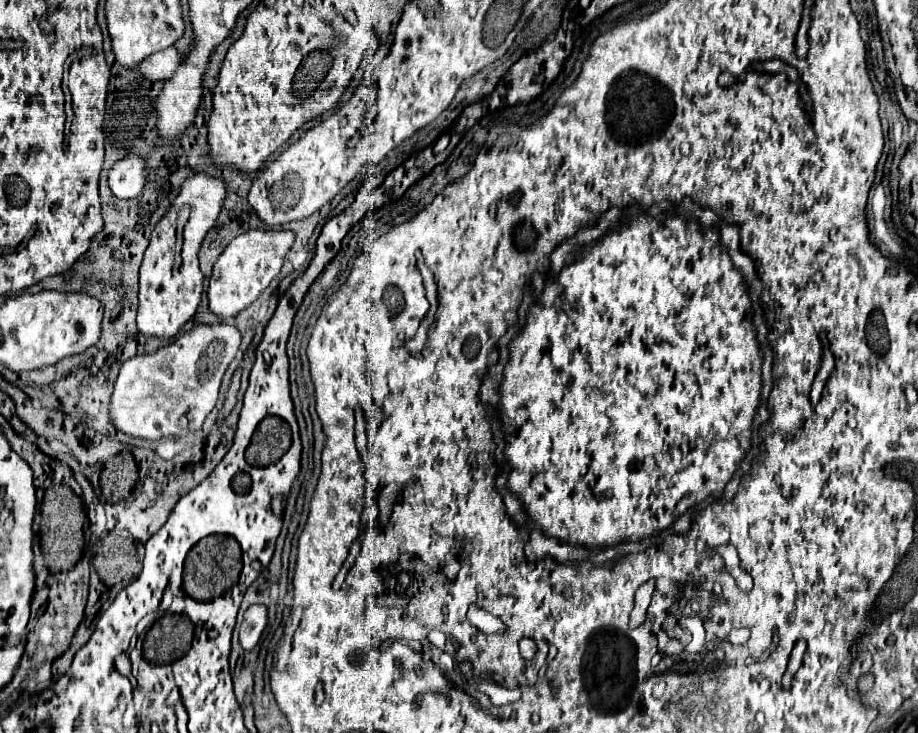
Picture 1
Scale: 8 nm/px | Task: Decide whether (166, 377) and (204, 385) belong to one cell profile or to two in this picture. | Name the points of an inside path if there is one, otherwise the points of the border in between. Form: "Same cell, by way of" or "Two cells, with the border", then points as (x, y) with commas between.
Same cell, by way of (184, 395)

